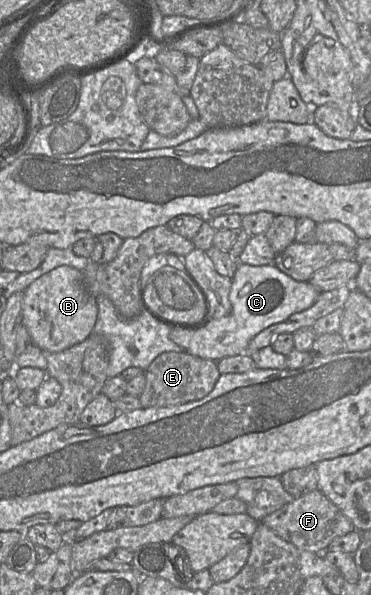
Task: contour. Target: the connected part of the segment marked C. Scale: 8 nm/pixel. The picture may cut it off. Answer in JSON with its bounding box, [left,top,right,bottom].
[170,263,319,361]

